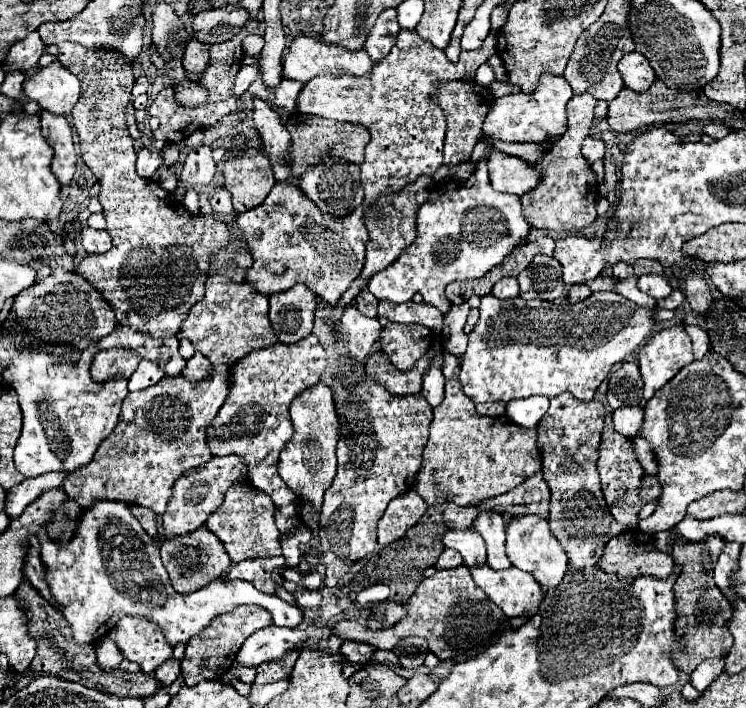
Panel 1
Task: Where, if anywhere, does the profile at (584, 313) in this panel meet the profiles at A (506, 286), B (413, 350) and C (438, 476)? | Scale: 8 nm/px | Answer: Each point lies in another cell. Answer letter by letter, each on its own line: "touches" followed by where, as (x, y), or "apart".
A: touches (503, 299)
B: apart
C: touches (464, 392)

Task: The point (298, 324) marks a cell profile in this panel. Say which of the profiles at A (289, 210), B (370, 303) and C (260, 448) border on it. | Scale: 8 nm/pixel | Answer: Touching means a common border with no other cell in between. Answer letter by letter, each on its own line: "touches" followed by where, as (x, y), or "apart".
A: touches (294, 286)
B: apart
C: touches (296, 342)

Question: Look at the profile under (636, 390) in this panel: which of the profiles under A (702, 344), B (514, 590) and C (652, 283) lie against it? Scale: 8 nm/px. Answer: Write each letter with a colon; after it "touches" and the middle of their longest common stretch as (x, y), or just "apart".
A: apart
B: apart
C: apart

